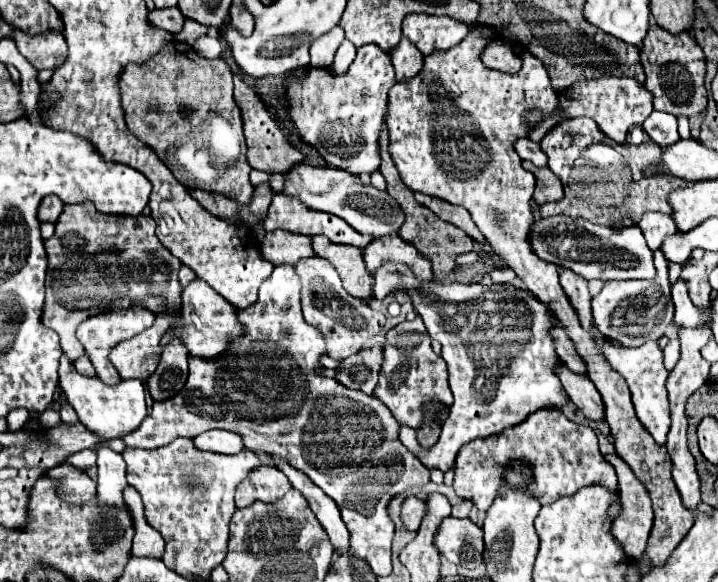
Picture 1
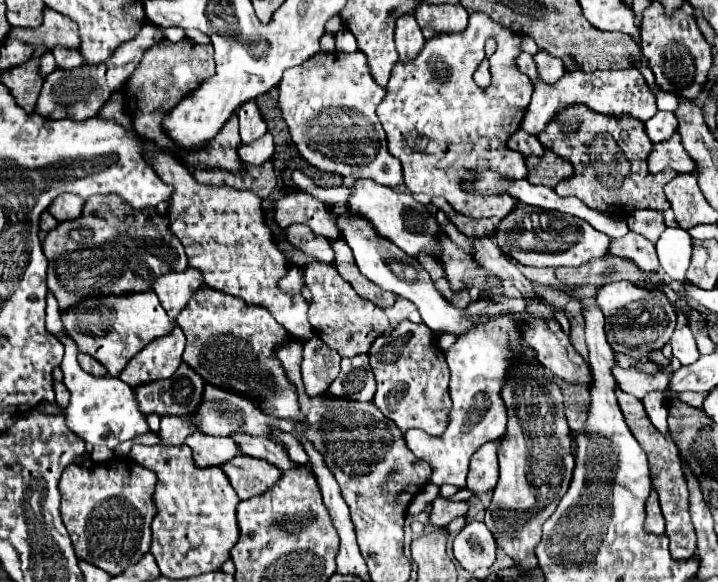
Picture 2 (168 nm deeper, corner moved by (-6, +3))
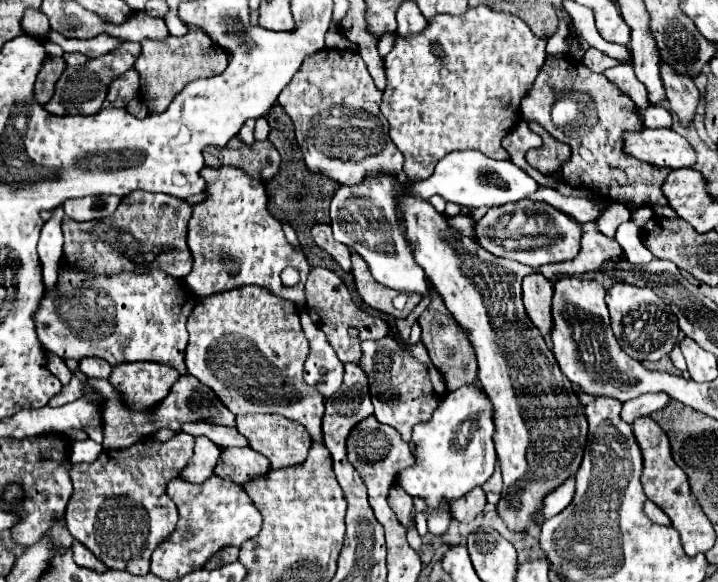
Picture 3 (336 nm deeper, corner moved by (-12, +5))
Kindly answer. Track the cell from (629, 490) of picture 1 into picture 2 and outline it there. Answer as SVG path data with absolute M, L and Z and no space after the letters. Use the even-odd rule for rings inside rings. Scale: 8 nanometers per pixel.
M652 490L648 500L646 500L646 522L644 522L644 526L646 526L646 532L650 532L650 534L662 534L662 530L664 530L664 518L660 512L656 490Z

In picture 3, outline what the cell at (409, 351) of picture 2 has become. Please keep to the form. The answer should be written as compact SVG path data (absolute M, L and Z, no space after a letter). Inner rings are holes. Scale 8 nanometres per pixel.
M380 338L380 340L362 340L360 348L362 348L360 368L368 376L376 420L396 428L402 440L408 442L412 426L428 420L432 412L438 408L440 400L444 400L446 386L442 374L432 366L424 344L408 346L406 352L384 352L384 338Z

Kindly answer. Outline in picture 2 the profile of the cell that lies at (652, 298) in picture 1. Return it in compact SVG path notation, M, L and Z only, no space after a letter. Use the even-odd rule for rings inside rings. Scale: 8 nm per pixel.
M612 282L598 290L596 302L606 316L606 336L610 346L614 352L626 354L634 360L646 358L650 350L662 348L676 328L676 310L668 296L658 288L648 290L638 288L632 282Z

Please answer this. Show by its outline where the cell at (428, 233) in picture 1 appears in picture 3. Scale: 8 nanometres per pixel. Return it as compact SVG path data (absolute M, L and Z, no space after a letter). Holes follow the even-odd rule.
M430 290L432 294L432 304L428 308L428 312L424 312L420 316L420 328L422 328L422 344L428 350L428 356L432 360L432 364L438 368L438 372L444 376L446 388L448 390L456 390L464 384L474 384L476 382L476 356L474 356L474 348L470 346L464 330L458 326L458 322L454 320L454 316L448 312L448 308L444 306L442 298L436 294L436 290Z

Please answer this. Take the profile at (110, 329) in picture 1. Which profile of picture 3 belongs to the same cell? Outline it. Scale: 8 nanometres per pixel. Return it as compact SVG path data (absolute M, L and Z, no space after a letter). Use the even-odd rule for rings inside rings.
M62 256L56 288L52 292L46 290L34 316L36 334L48 352L54 352L64 360L98 356L112 366L148 360L172 366L180 372L180 376L186 376L186 320L194 306L196 294L162 270L146 274L120 272L96 276L72 268Z

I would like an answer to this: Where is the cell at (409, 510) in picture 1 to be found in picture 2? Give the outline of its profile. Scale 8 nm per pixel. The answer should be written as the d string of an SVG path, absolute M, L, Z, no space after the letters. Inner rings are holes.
M440 496L432 502L428 520L432 526L448 526L456 516L466 516L466 510L468 510L466 502L450 502Z

